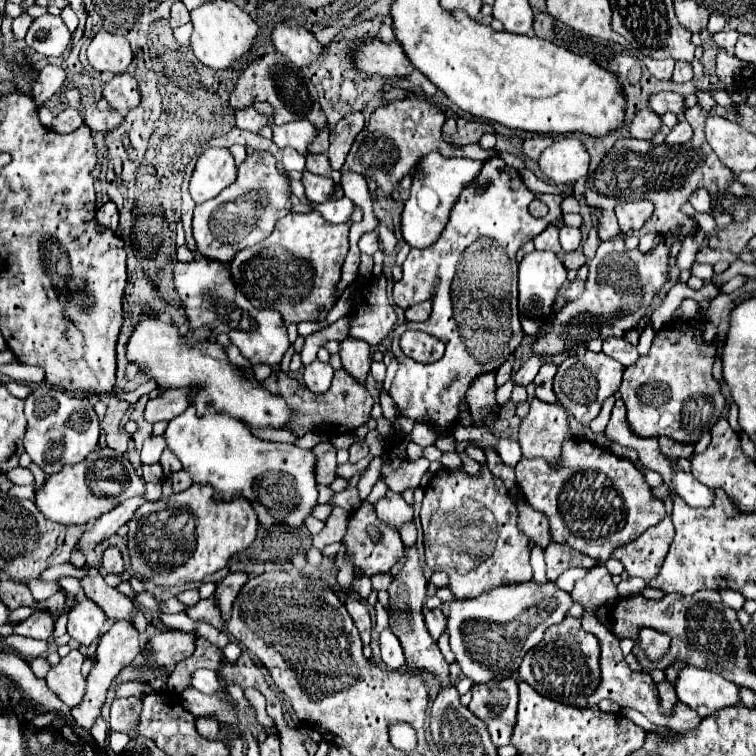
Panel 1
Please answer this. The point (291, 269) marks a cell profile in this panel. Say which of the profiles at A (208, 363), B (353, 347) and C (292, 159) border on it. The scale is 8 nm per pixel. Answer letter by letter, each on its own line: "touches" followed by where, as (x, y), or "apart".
A: apart
B: apart
C: apart

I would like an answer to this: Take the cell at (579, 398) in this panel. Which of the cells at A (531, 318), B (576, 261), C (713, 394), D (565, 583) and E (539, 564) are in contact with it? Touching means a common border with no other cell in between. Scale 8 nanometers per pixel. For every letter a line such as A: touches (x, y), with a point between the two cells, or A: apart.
A: apart
B: apart
C: touches (621, 378)
D: apart
E: apart

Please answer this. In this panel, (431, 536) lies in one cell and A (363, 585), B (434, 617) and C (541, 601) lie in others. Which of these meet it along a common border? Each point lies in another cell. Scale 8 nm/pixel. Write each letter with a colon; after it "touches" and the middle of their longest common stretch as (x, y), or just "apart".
A: apart
B: apart
C: touches (494, 588)

